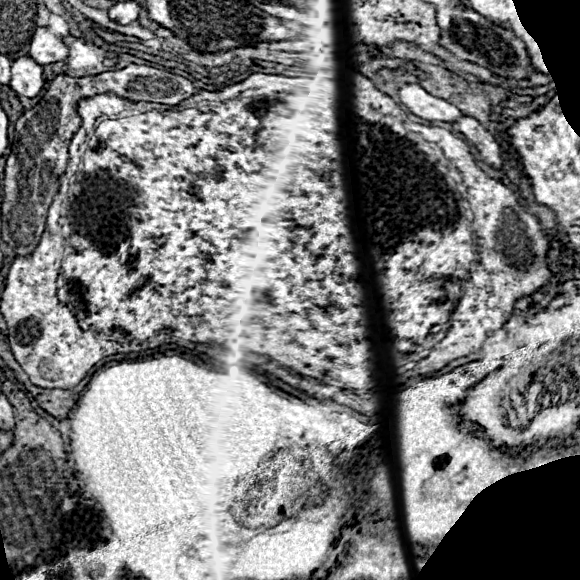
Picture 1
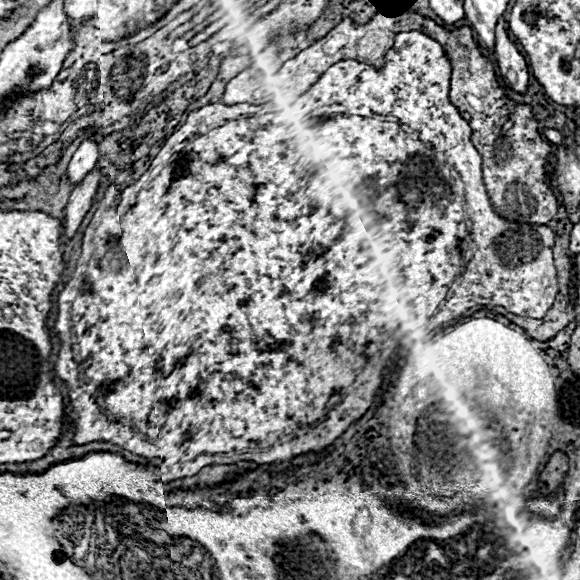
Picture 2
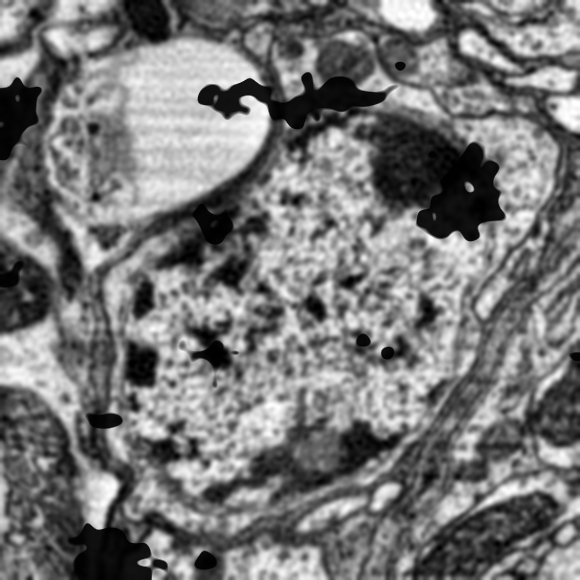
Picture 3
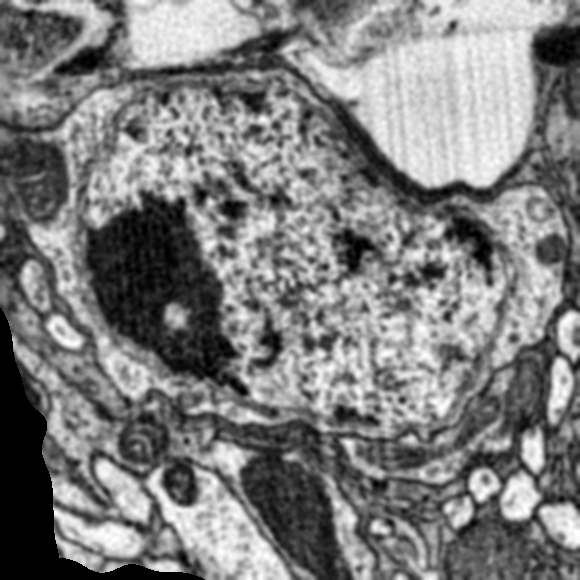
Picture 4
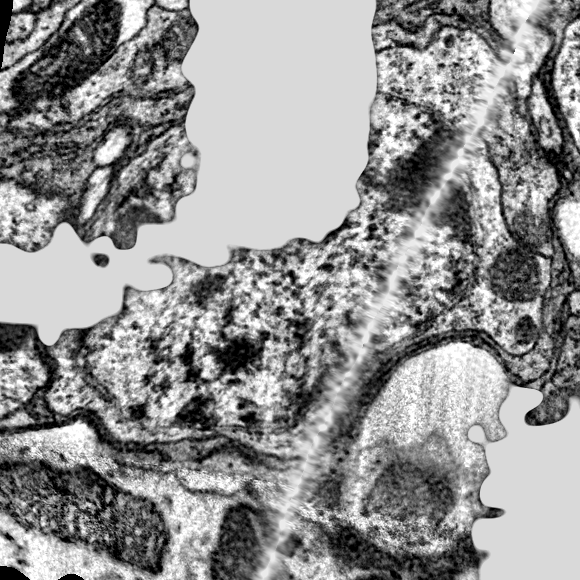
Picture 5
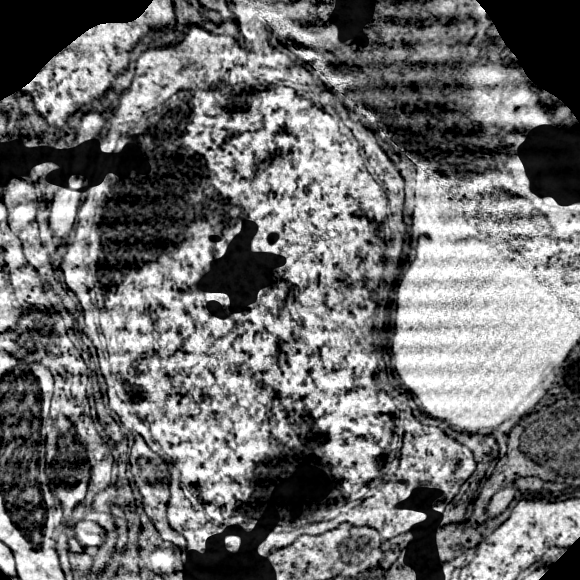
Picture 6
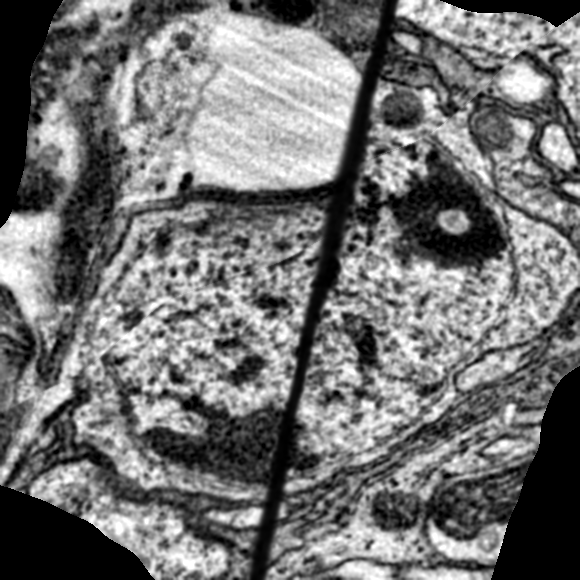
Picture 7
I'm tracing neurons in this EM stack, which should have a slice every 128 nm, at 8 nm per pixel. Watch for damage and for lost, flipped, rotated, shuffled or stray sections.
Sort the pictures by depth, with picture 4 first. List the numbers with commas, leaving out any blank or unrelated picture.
4, 1, 6, 7, 3, 5, 2

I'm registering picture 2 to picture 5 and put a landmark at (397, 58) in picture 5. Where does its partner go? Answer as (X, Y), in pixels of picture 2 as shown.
(353, 73)

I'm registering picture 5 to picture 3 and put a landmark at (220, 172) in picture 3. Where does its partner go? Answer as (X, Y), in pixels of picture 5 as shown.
(391, 386)

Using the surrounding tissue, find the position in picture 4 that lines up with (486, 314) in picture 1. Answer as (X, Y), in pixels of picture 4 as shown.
(84, 120)

